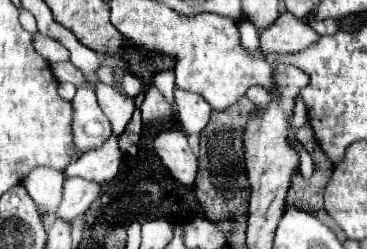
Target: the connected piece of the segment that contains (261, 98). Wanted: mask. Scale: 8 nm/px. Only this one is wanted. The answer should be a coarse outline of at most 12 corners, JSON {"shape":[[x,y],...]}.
{"shape":[[260,85],[246,91],[254,105],[268,105],[270,93]]}

